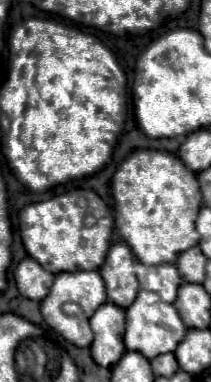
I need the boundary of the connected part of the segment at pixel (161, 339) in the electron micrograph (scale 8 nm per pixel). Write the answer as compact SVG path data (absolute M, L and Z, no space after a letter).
M140 290L132 306L126 308L126 332L124 332L126 350L136 350L144 354L148 360L156 358L156 354L174 352L180 340L184 338L184 334L186 334L186 326L182 326L182 320L176 314L176 308L164 302L158 294L150 290Z

